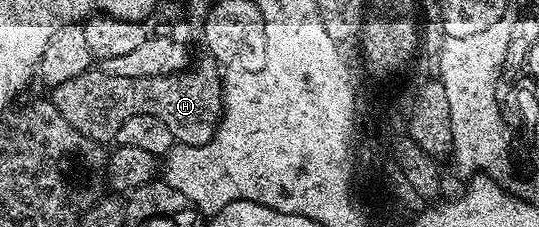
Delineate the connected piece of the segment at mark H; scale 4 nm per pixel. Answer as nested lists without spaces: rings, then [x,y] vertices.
[[[202,56],[198,62],[196,59],[188,70],[180,70],[177,74],[139,80],[127,80],[127,76],[107,76],[100,68],[91,68],[87,73],[75,76],[75,80],[67,80],[52,87],[51,94],[53,105],[59,108],[63,120],[67,120],[71,128],[102,144],[112,143],[119,128],[123,128],[123,123],[131,120],[131,116],[156,116],[158,120],[163,120],[163,124],[167,124],[167,128],[171,128],[174,143],[182,146],[206,146],[215,136],[225,108],[223,74],[217,63],[208,56]]]

